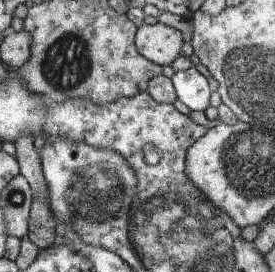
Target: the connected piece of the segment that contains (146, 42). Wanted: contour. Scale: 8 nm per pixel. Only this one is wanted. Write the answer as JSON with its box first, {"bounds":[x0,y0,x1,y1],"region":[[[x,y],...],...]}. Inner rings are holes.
{"bounds":[138,24,183,66],"region":[[[143,24],[139,26],[138,51],[150,62],[159,66],[172,64],[173,60],[181,54],[183,38],[181,32],[167,24]]]}

